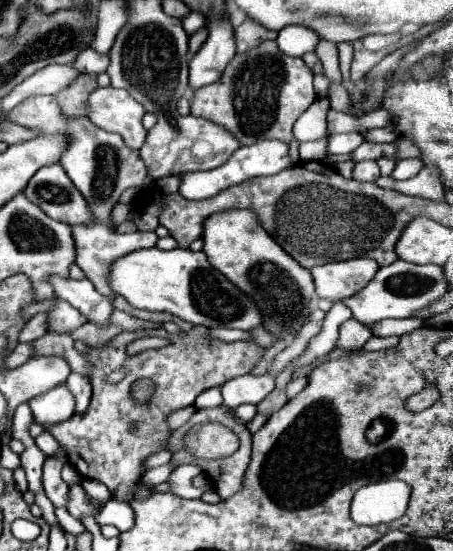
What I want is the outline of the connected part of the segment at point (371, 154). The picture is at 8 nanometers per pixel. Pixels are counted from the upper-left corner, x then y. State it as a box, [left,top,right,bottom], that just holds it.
[354,142,396,162]

